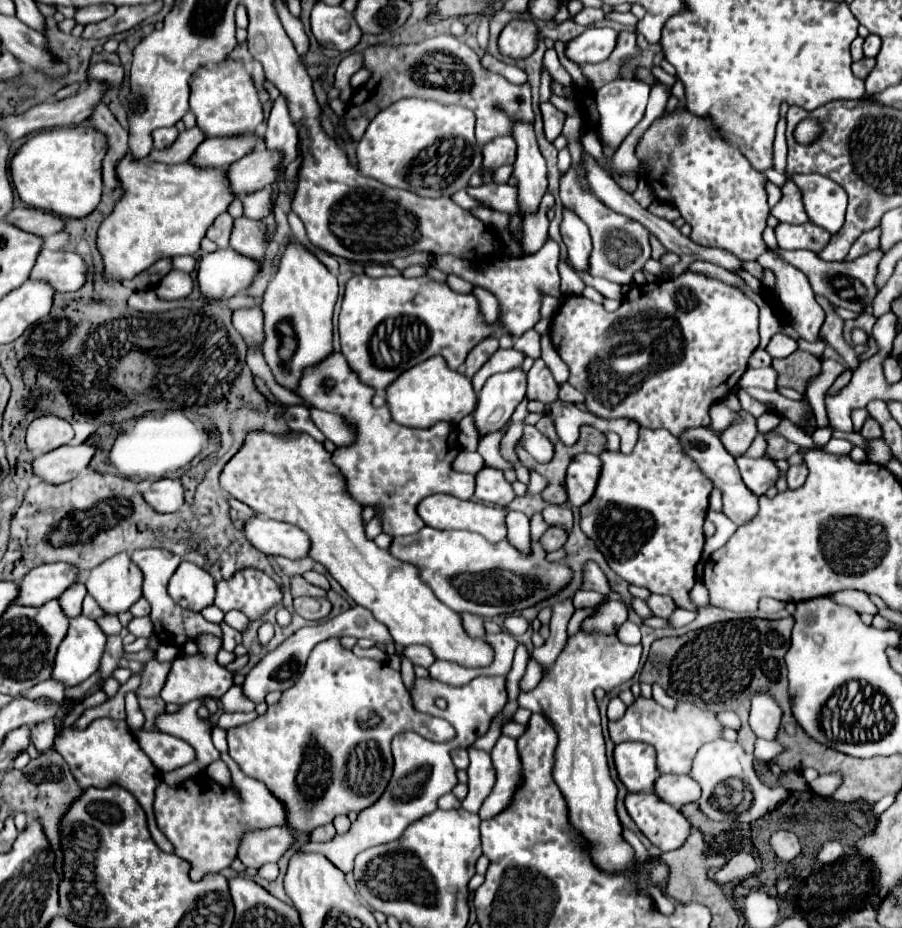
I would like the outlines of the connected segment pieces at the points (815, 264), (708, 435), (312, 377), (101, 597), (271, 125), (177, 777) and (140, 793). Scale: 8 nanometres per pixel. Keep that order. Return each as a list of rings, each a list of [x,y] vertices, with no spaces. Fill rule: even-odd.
[[[779,250],[779,254],[783,254],[783,258],[787,262],[795,264],[799,270],[803,270],[807,274],[815,294],[829,298],[831,304],[835,304],[839,308],[847,308],[853,312],[869,310],[875,296],[879,294],[879,288],[875,284],[877,266],[879,266],[879,260],[883,258],[883,252],[879,252],[879,250],[871,250],[867,256],[859,256],[859,260],[853,260],[853,262],[843,260],[843,262],[835,262],[835,264],[823,264],[823,260],[819,260],[815,252],[807,252],[807,250],[799,250],[799,252]]]
[[[691,428],[691,432],[683,432],[683,436],[679,440],[681,440],[685,452],[693,460],[697,460],[699,468],[703,468],[703,474],[705,476],[711,476],[713,486],[723,492],[723,514],[729,516],[737,526],[743,526],[743,524],[751,522],[757,516],[757,512],[759,512],[757,498],[751,496],[751,492],[747,492],[747,486],[743,484],[743,480],[739,476],[735,458],[725,450],[725,446],[715,436],[715,432],[709,430],[709,428],[695,428],[695,430]]]
[[[335,352],[323,364],[309,368],[299,382],[297,396],[325,412],[339,412],[357,428],[353,446],[337,448],[333,464],[347,476],[347,488],[361,504],[375,506],[383,512],[383,532],[389,536],[409,536],[419,532],[425,522],[417,516],[415,506],[429,494],[455,494],[457,498],[473,498],[475,476],[461,474],[451,468],[461,446],[457,428],[439,422],[427,430],[407,428],[393,422],[387,406],[375,408],[369,400],[373,388],[367,388],[345,362],[343,354]],[[451,442],[451,444],[449,444]]]
[[[125,552],[93,568],[85,580],[87,592],[109,616],[127,612],[141,598],[141,584],[143,574]]]
[[[281,94],[271,110],[271,116],[267,120],[267,132],[265,132],[265,146],[271,150],[283,152],[285,160],[283,166],[287,166],[291,160],[297,156],[297,142],[299,142],[299,132],[297,126],[293,124],[289,116],[289,106],[287,98]]]
[[[201,699],[193,700],[189,704],[183,704],[175,714],[163,712],[155,718],[157,730],[189,742],[197,754],[197,760],[191,762],[189,766],[163,774],[163,780],[171,786],[177,786],[179,782],[203,772],[209,766],[209,762],[219,760],[219,750],[211,742],[211,728],[213,728],[211,720],[199,718],[197,715],[197,710],[201,705]]]
[[[99,718],[89,724],[87,730],[57,730],[57,740],[55,740],[55,750],[67,760],[71,770],[75,772],[75,778],[83,788],[109,788],[111,784],[121,784],[121,788],[129,790],[141,808],[147,814],[147,824],[149,832],[155,840],[155,844],[163,852],[173,852],[173,844],[165,838],[165,834],[157,828],[155,816],[153,816],[153,796],[155,788],[161,782],[159,770],[153,766],[151,760],[147,760],[147,754],[139,748],[135,736],[131,734],[129,726],[123,720],[111,720],[111,718]]]

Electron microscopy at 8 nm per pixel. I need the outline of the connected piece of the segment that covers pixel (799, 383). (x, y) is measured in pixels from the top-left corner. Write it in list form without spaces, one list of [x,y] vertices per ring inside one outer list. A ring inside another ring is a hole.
[[[795,350],[787,358],[773,360],[773,368],[779,372],[777,384],[789,386],[799,394],[805,394],[809,382],[821,372],[821,360],[809,352]]]

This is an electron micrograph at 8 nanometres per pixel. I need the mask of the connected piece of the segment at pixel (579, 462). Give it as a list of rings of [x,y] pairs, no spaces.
[[[579,454],[567,468],[567,494],[573,506],[583,506],[591,500],[601,474],[601,458],[595,454]]]

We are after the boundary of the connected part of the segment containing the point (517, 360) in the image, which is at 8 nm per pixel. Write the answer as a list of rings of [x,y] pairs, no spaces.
[[[499,348],[493,356],[481,367],[479,372],[473,376],[473,386],[479,392],[487,379],[495,373],[506,372],[520,366],[524,355],[514,348]]]

